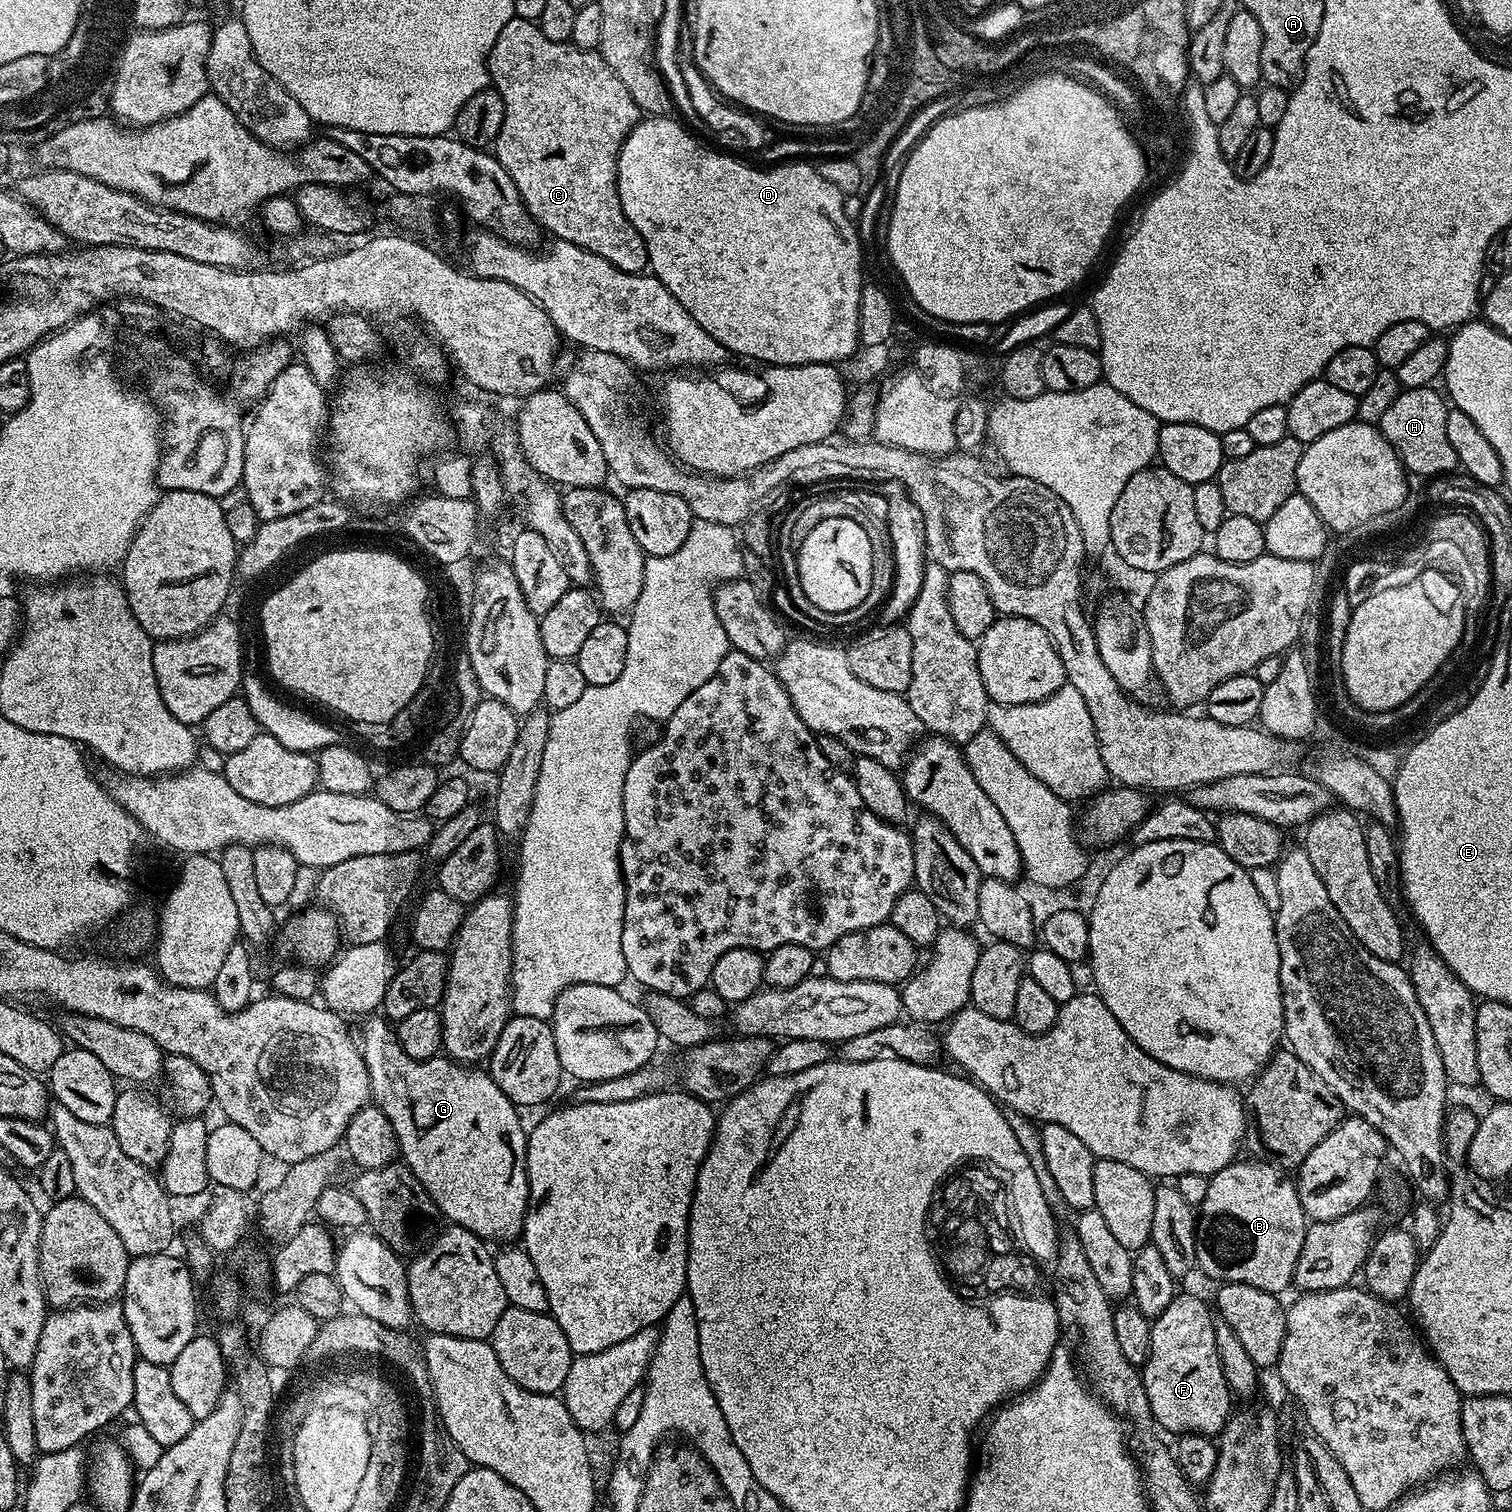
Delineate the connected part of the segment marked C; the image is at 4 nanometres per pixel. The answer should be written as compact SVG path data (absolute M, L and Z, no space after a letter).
M513 16L506 26L502 26L502 34L498 34L498 42L488 55L488 74L491 87L495 88L496 93L502 98L504 103L504 121L502 130L498 130L498 138L494 145L494 155L496 161L514 178L514 186L518 186L520 201L526 206L526 210L532 215L533 220L540 225L545 233L549 232L549 237L557 240L565 240L574 246L582 246L582 250L590 250L590 254L598 254L598 258L606 258L618 270L623 272L644 272L648 268L648 255L642 234L634 230L630 218L622 210L622 202L618 198L616 189L616 167L618 166L618 154L634 126L642 119L640 107L630 98L630 90L622 86L618 74L606 66L606 62L600 56L599 51L591 48L578 48L571 42L550 42L546 34L542 34L539 23L534 20L523 20L520 16Z

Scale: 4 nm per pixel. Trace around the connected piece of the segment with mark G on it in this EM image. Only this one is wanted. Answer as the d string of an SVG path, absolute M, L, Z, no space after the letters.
M372 1014L365 1020L368 1021L361 1026L360 1032L358 1028L358 1043L360 1052L364 1055L366 1070L370 1078L371 1103L380 1108L382 1114L386 1114L386 1118L390 1118L390 1126L394 1126L394 1134L400 1147L399 1155L402 1157L403 1163L407 1164L411 1172L418 1178L418 1182L422 1182L422 1186L428 1191L436 1207L440 1209L440 1215L445 1221L470 1230L475 1236L480 1237L485 1242L493 1242L492 1240L504 1240L500 1242L515 1241L512 1239L515 1236L517 1239L523 1233L524 1216L528 1212L528 1171L526 1170L528 1132L526 1131L526 1124L524 1128L523 1122L520 1121L519 1114L521 1115L521 1113L518 1111L517 1105L513 1104L510 1098L506 1098L506 1094L502 1094L502 1090L498 1090L498 1082L494 1082L487 1071L480 1069L479 1072L479 1067L461 1064L444 1054L429 1060L410 1058L410 1054L406 1054L406 1050L402 1050L402 1046L396 1040L395 1031L393 1031L389 1021L383 1015Z

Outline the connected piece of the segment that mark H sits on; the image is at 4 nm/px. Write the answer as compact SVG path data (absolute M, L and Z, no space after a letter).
M1432 386L1403 389L1390 403L1390 408L1378 423L1381 434L1388 439L1390 446L1394 446L1398 458L1413 477L1440 478L1448 474L1444 472L1457 471L1458 468L1454 446L1450 446L1450 438L1446 438L1446 418L1450 404L1434 389Z

